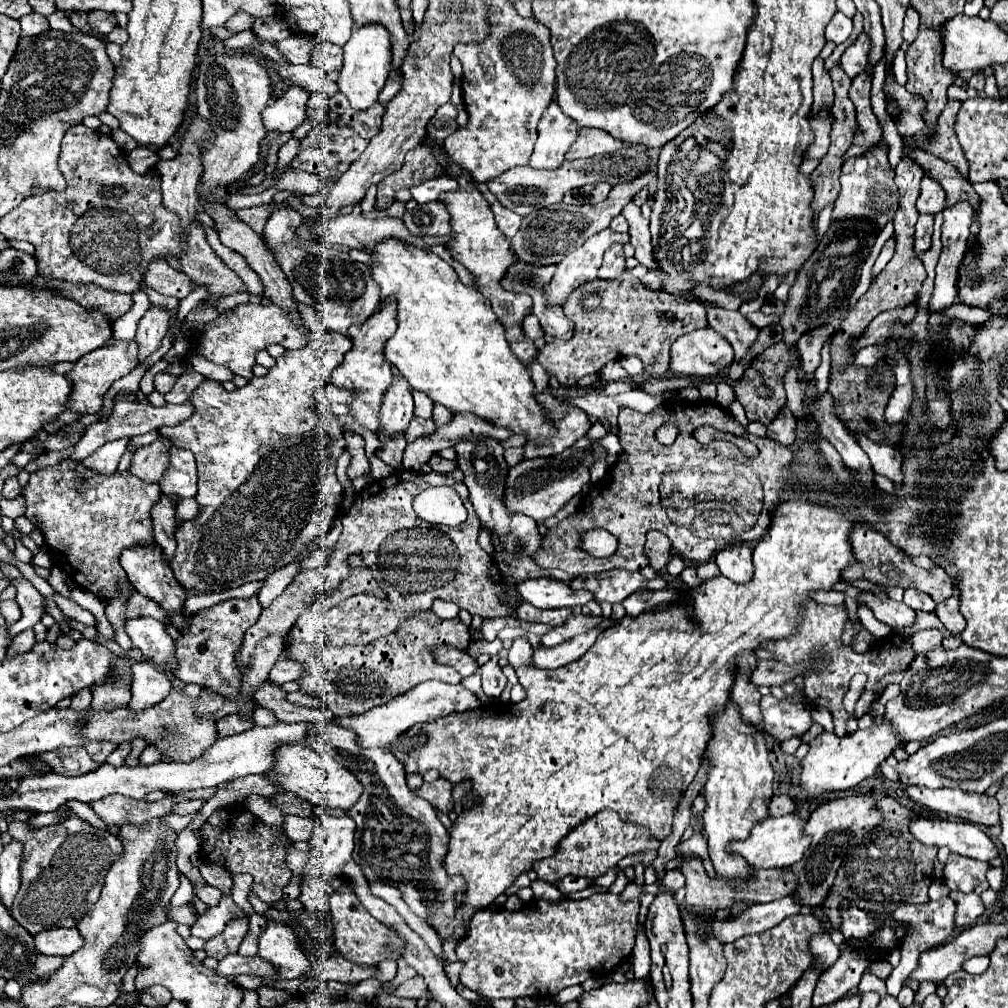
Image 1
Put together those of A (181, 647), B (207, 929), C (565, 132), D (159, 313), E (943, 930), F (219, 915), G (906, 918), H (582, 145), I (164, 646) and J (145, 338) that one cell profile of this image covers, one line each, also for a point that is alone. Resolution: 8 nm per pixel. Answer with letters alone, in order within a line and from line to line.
A
B F
C
D J
E G
H
I

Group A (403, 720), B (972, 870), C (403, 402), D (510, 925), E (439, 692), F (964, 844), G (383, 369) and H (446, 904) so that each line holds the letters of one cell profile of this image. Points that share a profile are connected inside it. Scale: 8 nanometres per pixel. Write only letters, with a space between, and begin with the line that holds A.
A E
B
C
D
F
G
H

